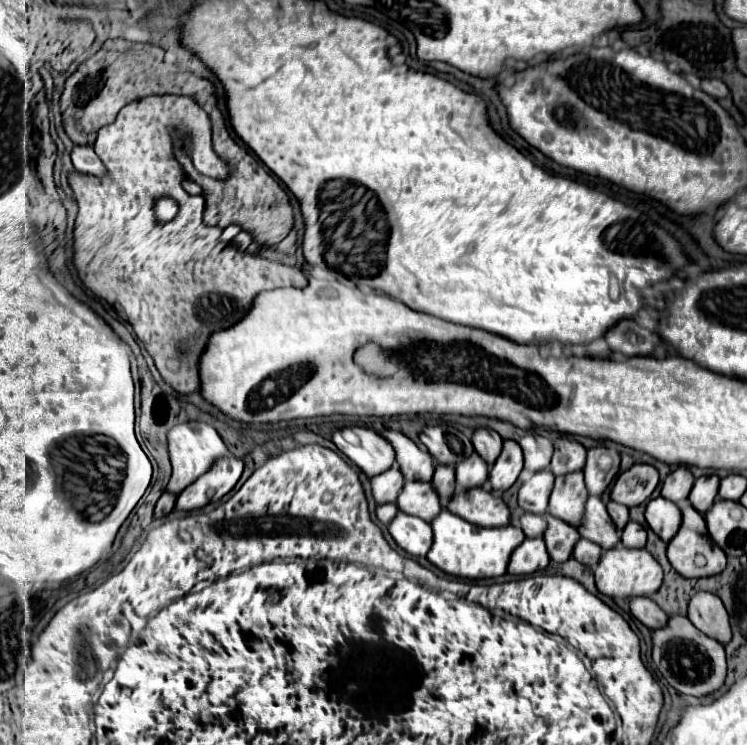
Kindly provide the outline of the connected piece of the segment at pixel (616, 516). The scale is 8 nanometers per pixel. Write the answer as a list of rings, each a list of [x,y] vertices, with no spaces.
[[[608,502],[608,514],[612,516],[614,524],[618,530],[624,530],[624,526],[628,524],[628,508],[622,506],[622,504],[616,504],[616,502]]]

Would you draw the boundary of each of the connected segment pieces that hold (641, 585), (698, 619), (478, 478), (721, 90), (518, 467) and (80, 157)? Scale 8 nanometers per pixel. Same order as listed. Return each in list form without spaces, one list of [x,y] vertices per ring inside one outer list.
[[[614,546],[606,550],[600,562],[594,568],[598,592],[612,598],[630,598],[630,596],[650,596],[662,584],[662,566],[646,548],[624,548]]]
[[[696,592],[688,604],[688,616],[694,626],[704,634],[710,634],[710,638],[716,638],[722,644],[730,642],[730,618],[726,618],[722,600],[712,592]]]
[[[474,452],[470,458],[462,460],[456,466],[456,484],[458,488],[482,486],[488,480],[488,464]]]
[[[702,78],[700,80],[700,88],[714,96],[714,98],[724,98],[728,94],[728,86],[722,82],[722,80],[716,80],[716,78]]]
[[[504,440],[502,454],[490,468],[492,490],[496,490],[496,492],[508,490],[518,480],[518,474],[522,472],[522,468],[524,468],[522,448],[514,440]]]
[[[74,146],[74,150],[72,150],[72,164],[74,164],[74,168],[78,172],[84,172],[84,174],[92,174],[92,176],[108,174],[104,162],[88,146]]]

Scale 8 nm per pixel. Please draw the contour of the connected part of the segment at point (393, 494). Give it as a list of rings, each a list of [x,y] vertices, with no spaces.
[[[394,464],[386,472],[374,476],[370,482],[372,482],[374,500],[378,504],[384,504],[384,502],[396,504],[396,498],[398,498],[402,486],[404,486],[404,476],[402,476],[398,464]]]

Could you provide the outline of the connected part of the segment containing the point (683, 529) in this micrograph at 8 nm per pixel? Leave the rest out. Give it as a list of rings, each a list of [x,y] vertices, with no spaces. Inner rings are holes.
[[[688,500],[678,502],[678,506],[680,506],[680,512],[682,512],[682,526],[680,526],[680,530],[676,532],[676,536],[668,542],[668,560],[670,560],[670,564],[672,564],[682,576],[686,576],[686,578],[720,574],[720,572],[724,570],[724,566],[726,566],[726,554],[724,554],[724,550],[722,550],[718,544],[714,544],[714,540],[710,538],[704,516],[702,516]],[[698,554],[702,554],[702,556],[706,558],[706,566],[702,566],[702,568],[698,568],[698,566],[694,564],[694,558],[696,558]]]

